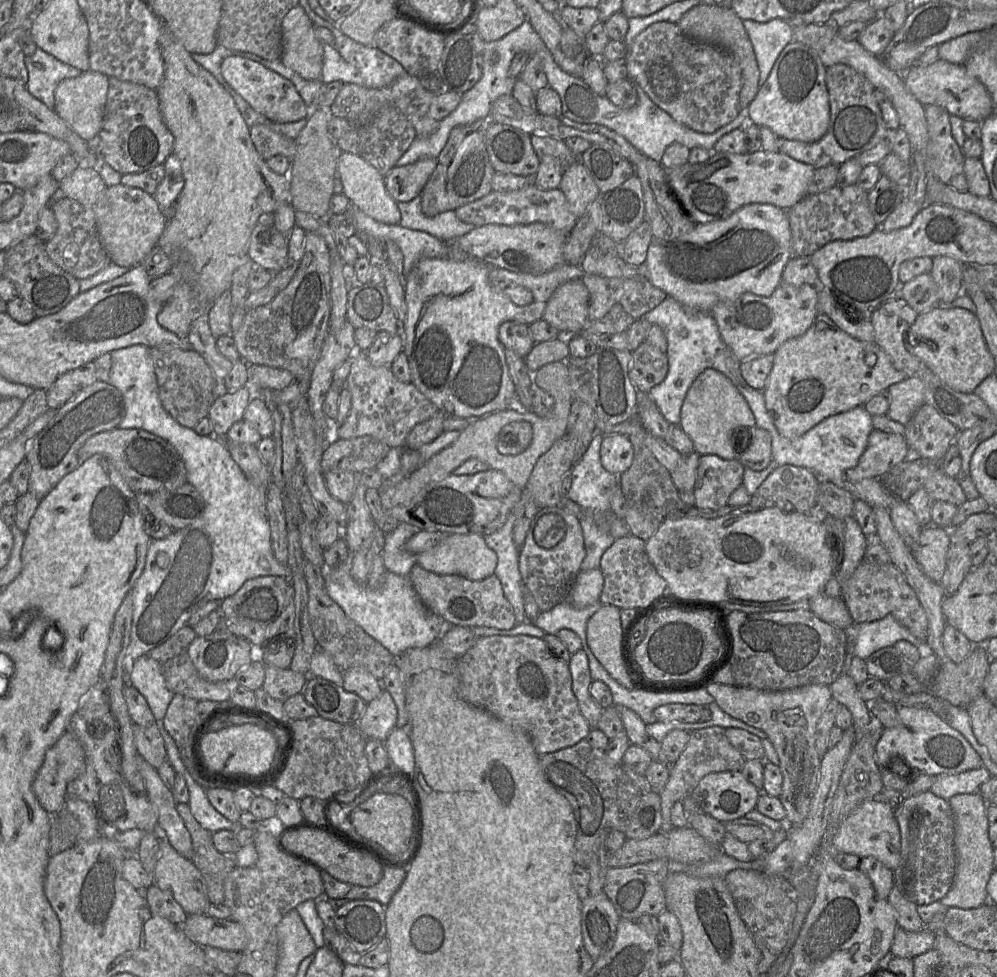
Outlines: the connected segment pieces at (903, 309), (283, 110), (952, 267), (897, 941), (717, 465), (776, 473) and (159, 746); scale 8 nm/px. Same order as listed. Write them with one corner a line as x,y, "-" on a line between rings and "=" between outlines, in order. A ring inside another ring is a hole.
895,292
872,314
875,342
890,357
893,366
909,376
921,375
923,362
905,347
904,336
915,323
918,313
=
226,57
220,66
225,81
258,113
271,122
287,123
307,118
311,108
305,104
294,84
253,60
=
949,256
933,258
931,275
939,287
940,305
950,305
963,292
963,267
=
897,926
894,931
890,952
899,958
914,958
934,946
935,934
927,927
917,932
909,932
=
701,455
693,488
694,505
712,510
725,506
731,493
743,483
744,469
737,459
=
776,466
750,498
755,508
779,508
785,512
808,512
816,503
818,477
806,467
=
133,723
136,750
151,766
158,768
167,761
167,752
163,737
157,726
142,727

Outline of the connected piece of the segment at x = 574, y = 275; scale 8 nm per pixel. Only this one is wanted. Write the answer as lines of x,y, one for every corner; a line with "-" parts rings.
563,263
541,275
515,273
494,267
491,267
489,275
493,284
500,281
516,283
528,289
532,293
534,301
547,303
552,293
560,285
570,280
582,279
584,272
580,266

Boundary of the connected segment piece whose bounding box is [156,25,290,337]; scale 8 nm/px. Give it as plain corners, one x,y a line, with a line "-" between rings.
164,25
159,46
164,60
164,77
156,91
163,120
174,138
173,153
181,162
185,184
157,244
172,260
177,276
175,291
163,305
157,321
178,337
187,337
191,323
207,313
224,291
230,290
233,273
247,256
249,239
259,216
265,212
274,213
283,203
290,203
290,176
278,174
268,167
257,152
250,137
250,127
232,95
193,59

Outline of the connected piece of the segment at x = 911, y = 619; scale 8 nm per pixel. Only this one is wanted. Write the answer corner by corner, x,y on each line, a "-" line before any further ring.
861,562
852,576
843,585
841,597
845,601
855,624
870,623
891,615
920,642
927,643
927,615
915,591
893,563
879,565

